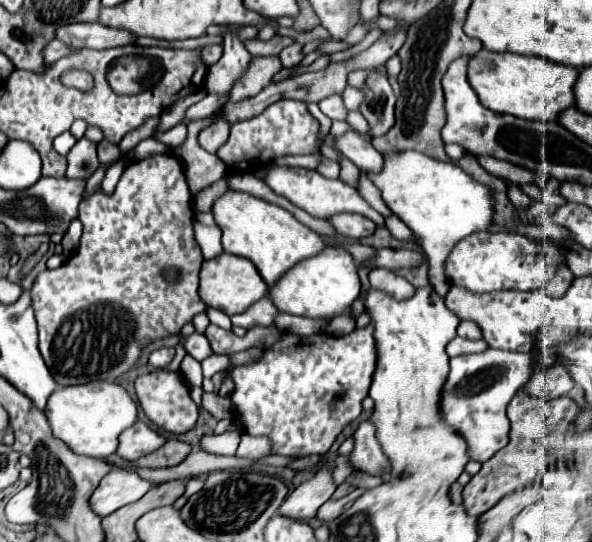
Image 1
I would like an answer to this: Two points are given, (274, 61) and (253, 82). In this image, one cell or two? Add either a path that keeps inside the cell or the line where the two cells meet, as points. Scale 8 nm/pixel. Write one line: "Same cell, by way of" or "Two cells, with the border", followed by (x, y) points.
Same cell, by way of (264, 72)

